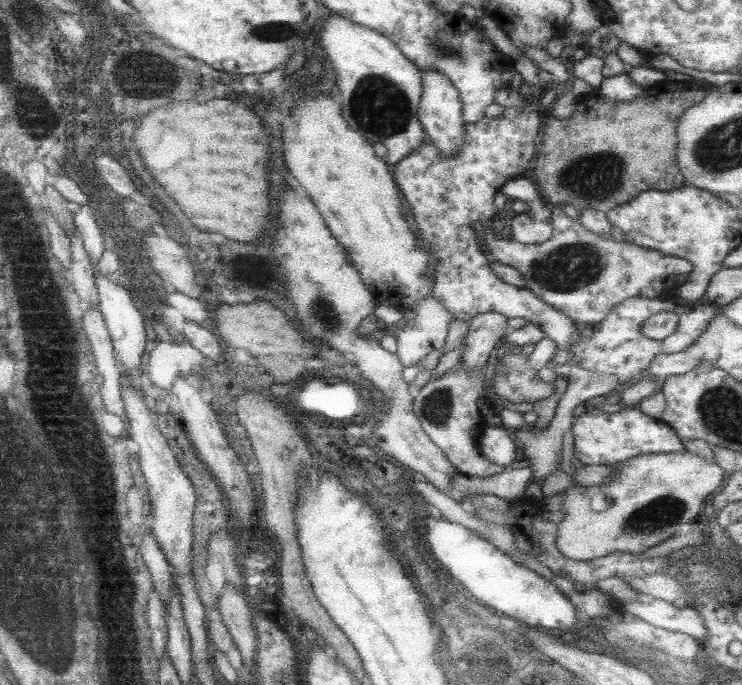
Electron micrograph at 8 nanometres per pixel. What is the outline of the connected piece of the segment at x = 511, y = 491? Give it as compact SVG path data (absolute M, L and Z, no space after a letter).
M504 468L499 474L493 476L475 478L466 477L457 472L451 476L451 496L460 498L463 491L475 491L477 494L492 494L511 502L512 499L521 496L527 482L531 478L531 468Z

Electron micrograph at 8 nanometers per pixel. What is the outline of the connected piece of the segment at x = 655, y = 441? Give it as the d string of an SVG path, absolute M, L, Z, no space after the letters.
M633 406L619 408L613 413L606 413L599 409L581 413L576 416L570 426L573 434L573 455L581 464L618 465L627 462L630 458L641 454L674 453L683 451L685 446L671 427L659 418L654 419L643 414Z

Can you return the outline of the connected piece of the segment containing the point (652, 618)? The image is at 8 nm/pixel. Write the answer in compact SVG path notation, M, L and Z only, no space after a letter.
M636 594L634 602L622 602L623 613L668 632L680 633L699 641L706 636L703 619L691 607L675 608L673 604L651 596Z

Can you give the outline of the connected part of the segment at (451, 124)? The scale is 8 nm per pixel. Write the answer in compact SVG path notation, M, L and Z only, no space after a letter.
M420 70L421 71L421 84L422 93L418 103L418 110L416 113L417 121L425 134L425 140L429 140L435 148L438 150L438 154L445 159L451 159L455 157L455 152L459 148L459 142L463 138L464 127L466 123L461 119L461 102L458 98L457 90L451 86L451 82L447 80L447 77L435 70Z

